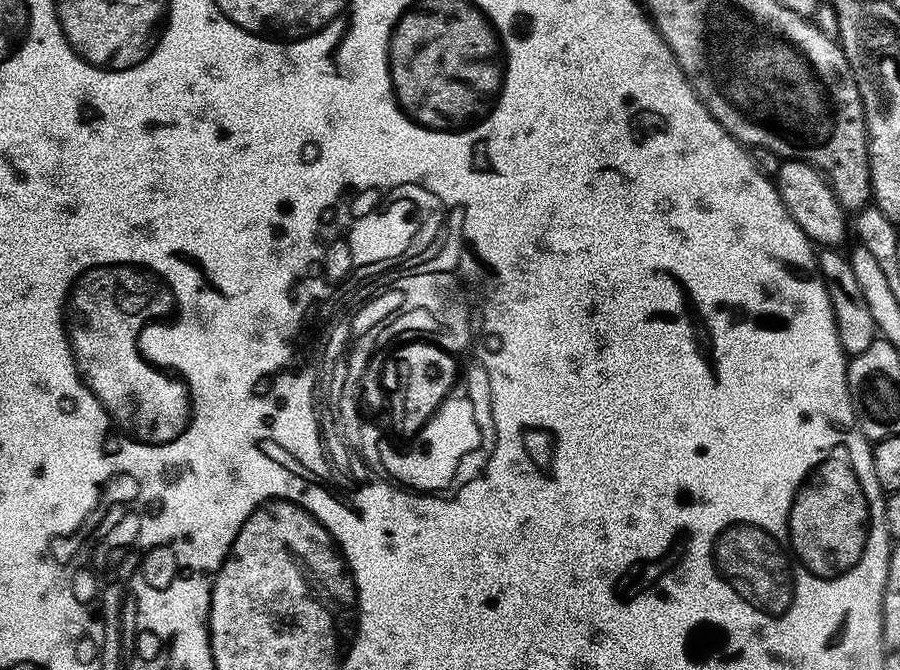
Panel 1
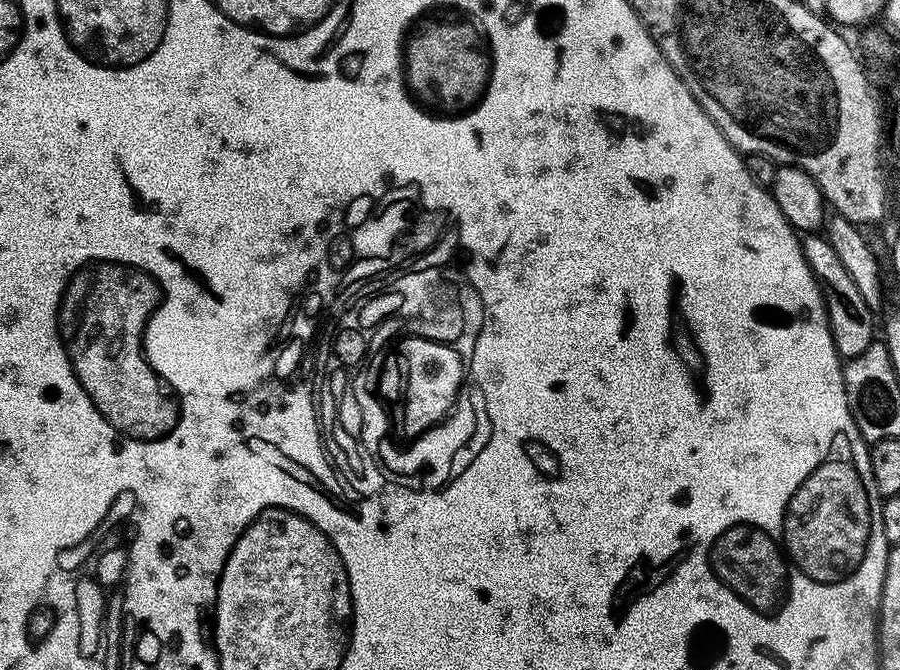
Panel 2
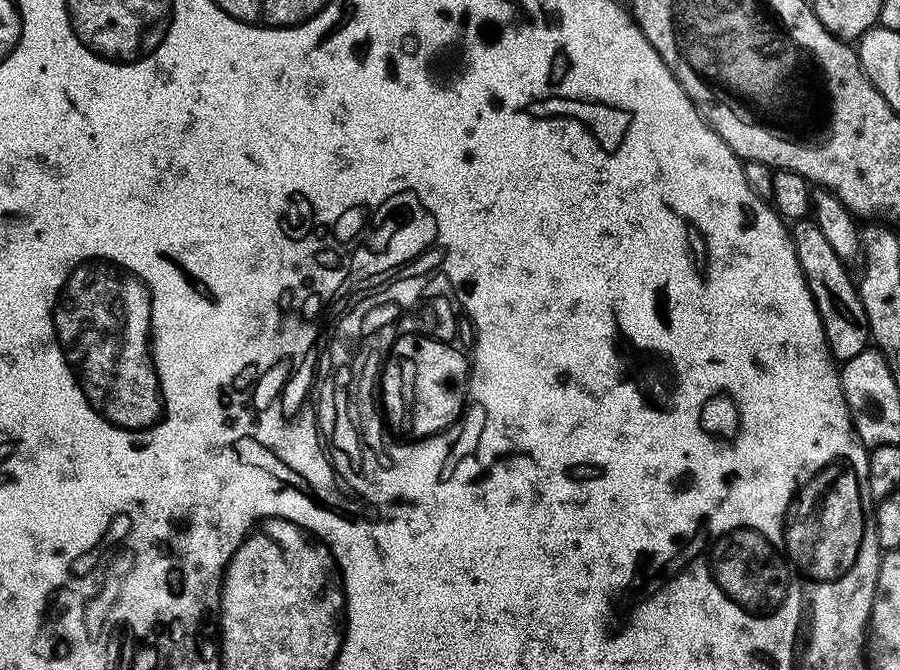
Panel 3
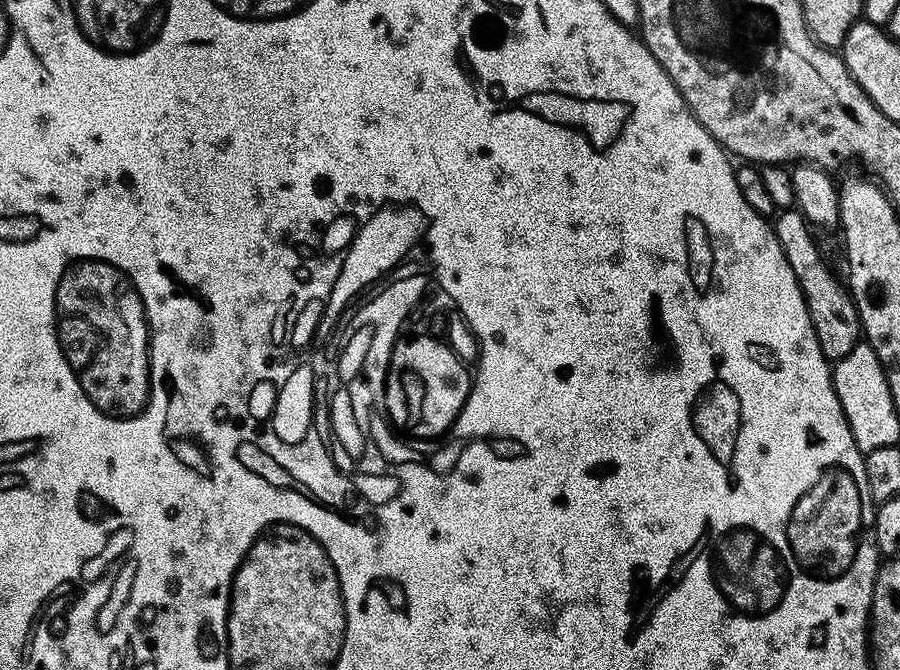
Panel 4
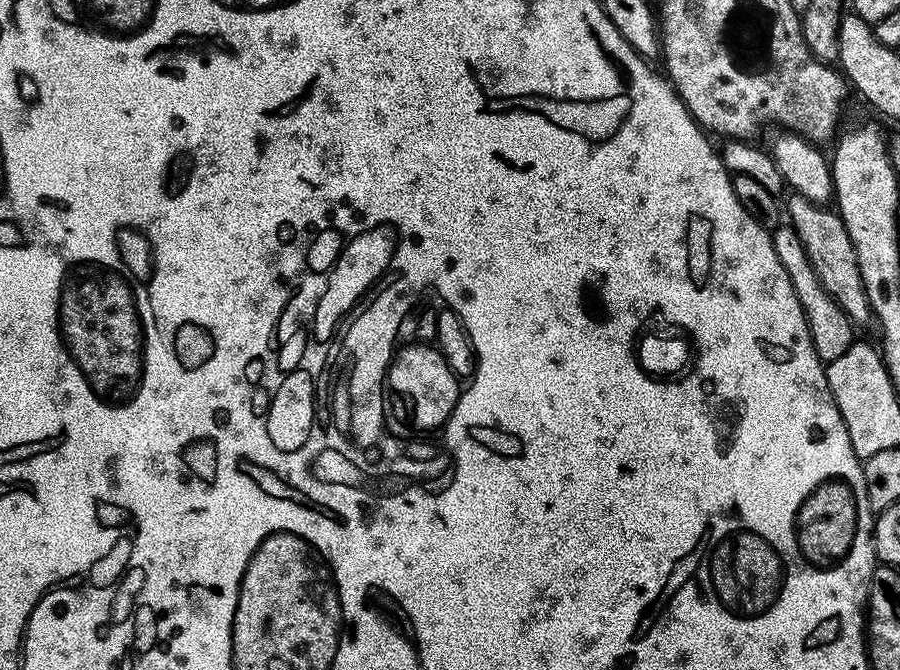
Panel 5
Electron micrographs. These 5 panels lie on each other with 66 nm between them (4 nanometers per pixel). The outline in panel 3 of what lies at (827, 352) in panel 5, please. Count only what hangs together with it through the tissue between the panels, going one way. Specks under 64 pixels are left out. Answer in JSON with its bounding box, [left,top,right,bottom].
[790,218,870,362]

